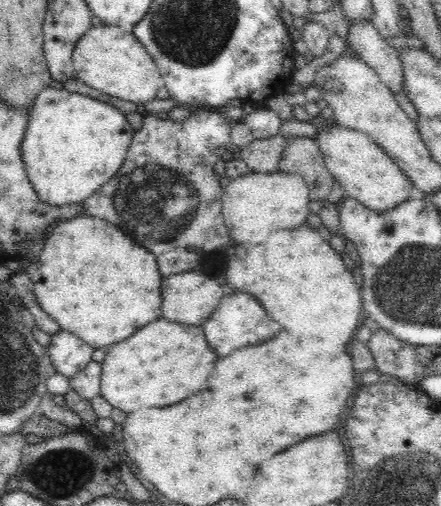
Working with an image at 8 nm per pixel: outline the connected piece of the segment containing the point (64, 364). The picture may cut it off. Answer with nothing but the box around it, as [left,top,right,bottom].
[46,329,94,378]

